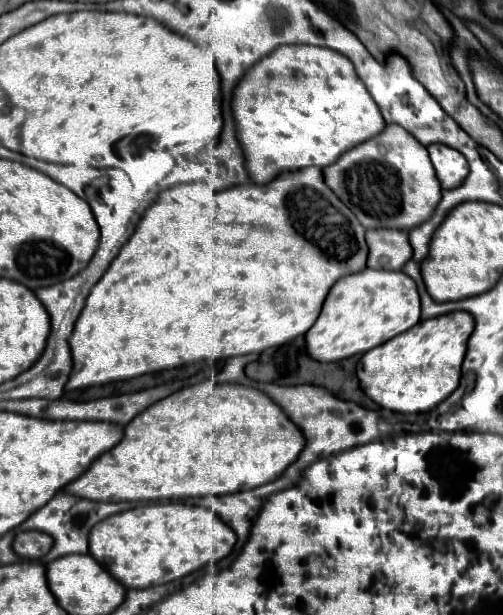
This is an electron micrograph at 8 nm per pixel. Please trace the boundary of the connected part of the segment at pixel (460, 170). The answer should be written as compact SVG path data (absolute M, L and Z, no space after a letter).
M430 144L428 154L444 190L458 188L470 172L466 158L446 144Z

